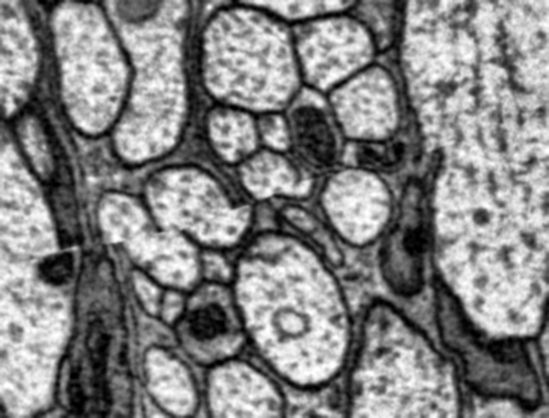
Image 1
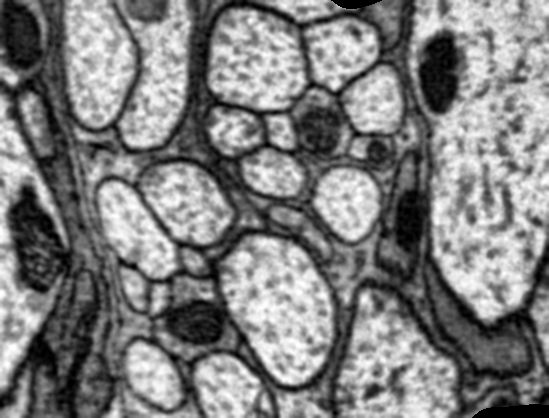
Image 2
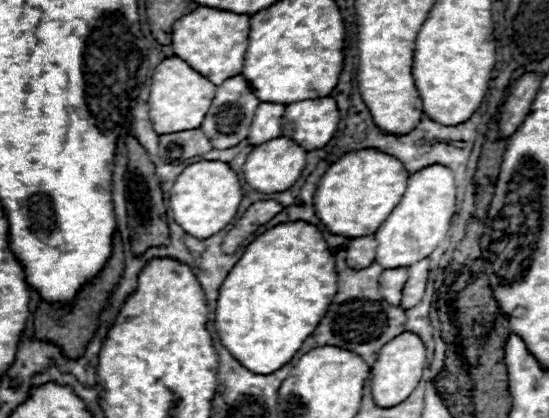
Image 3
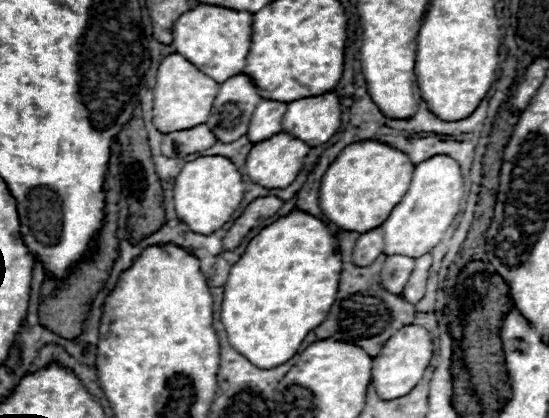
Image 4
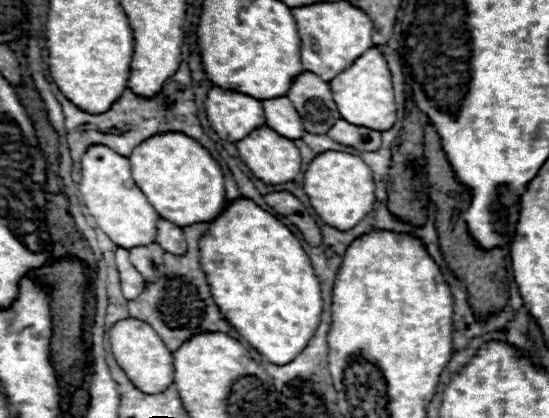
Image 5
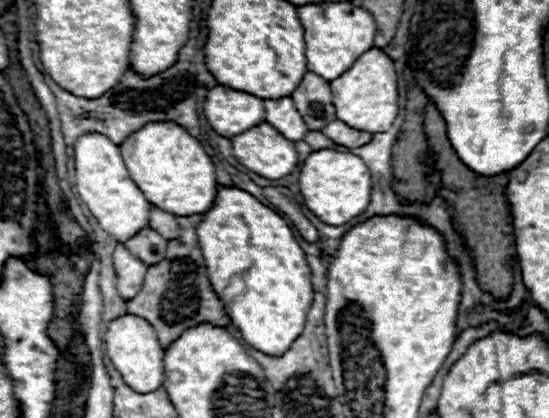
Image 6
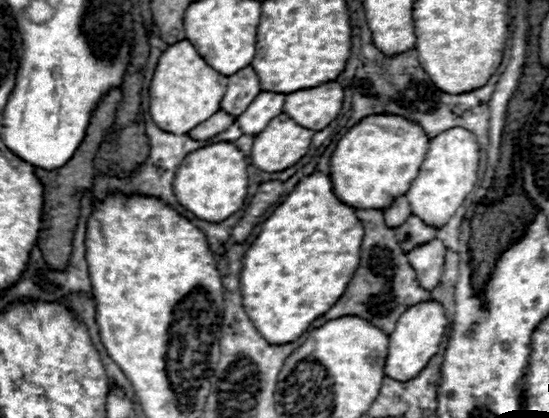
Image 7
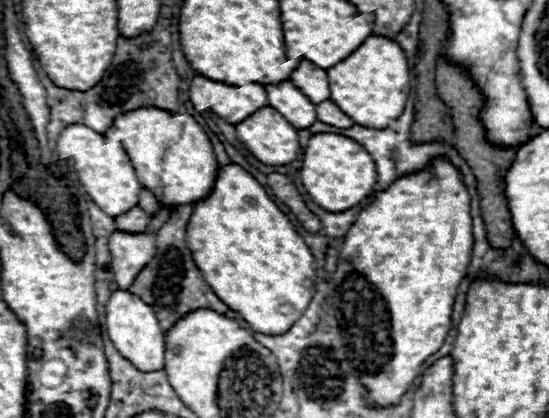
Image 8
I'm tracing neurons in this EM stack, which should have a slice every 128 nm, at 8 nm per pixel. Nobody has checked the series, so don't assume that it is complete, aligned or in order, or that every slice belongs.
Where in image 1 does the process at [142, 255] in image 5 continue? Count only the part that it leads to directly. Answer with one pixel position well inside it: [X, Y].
[173, 302]

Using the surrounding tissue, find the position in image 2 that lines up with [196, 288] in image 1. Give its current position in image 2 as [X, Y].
[187, 291]

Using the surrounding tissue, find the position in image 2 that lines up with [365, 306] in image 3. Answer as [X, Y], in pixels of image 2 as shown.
[183, 305]

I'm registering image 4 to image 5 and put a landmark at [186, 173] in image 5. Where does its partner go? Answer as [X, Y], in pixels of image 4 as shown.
[362, 173]

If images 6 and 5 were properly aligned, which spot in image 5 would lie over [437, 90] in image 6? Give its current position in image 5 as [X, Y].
[435, 93]

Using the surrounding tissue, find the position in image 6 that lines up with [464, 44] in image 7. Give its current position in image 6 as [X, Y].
[75, 38]

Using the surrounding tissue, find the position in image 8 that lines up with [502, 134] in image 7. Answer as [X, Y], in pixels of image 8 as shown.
[39, 137]

